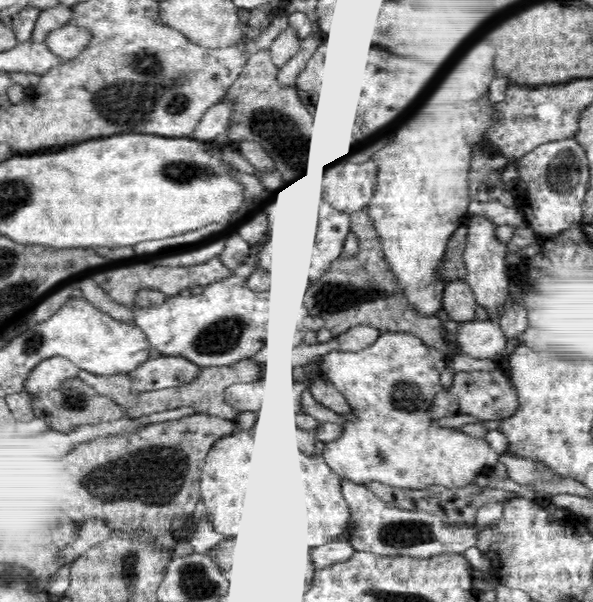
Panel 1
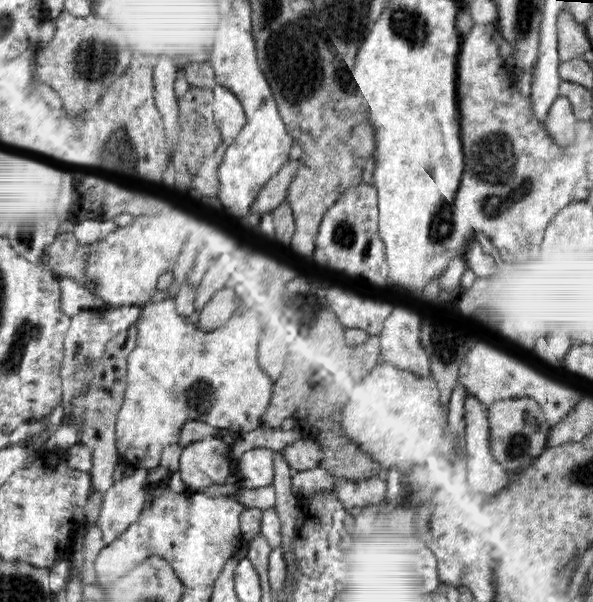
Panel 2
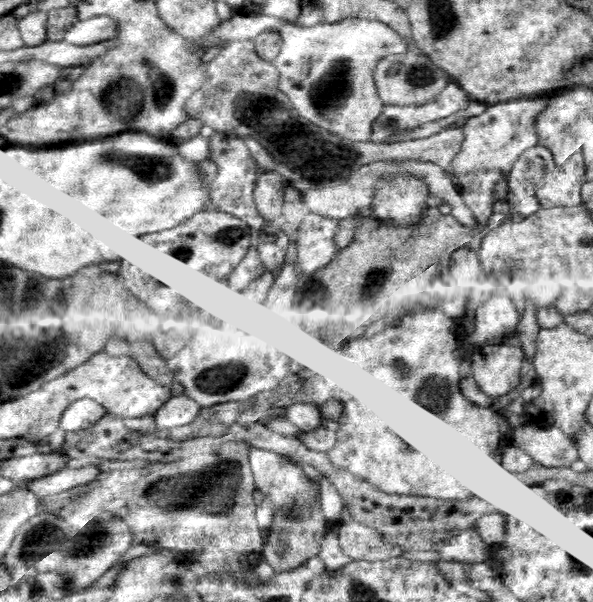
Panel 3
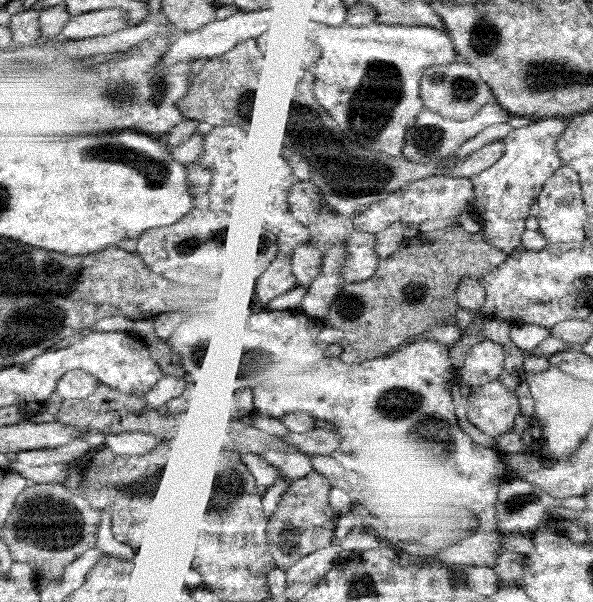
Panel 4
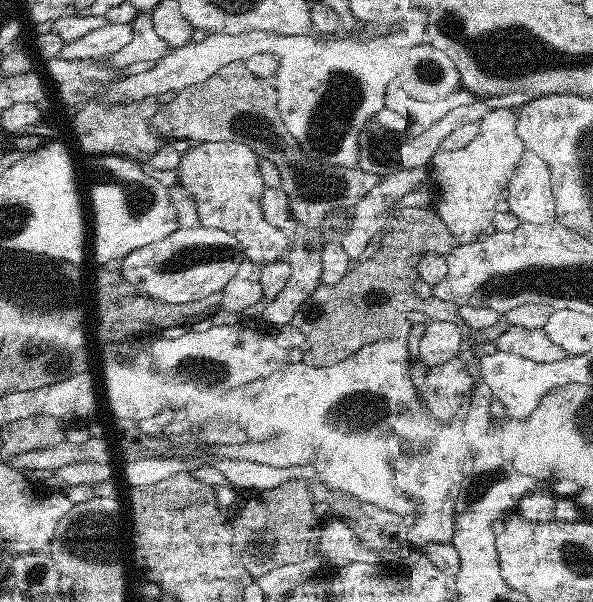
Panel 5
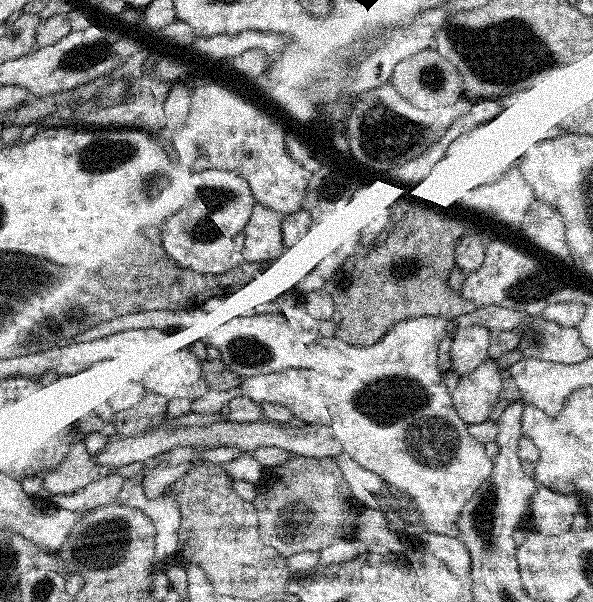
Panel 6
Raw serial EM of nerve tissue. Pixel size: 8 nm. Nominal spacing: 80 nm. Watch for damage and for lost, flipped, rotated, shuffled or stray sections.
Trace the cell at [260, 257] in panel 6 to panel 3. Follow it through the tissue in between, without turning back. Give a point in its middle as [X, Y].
[250, 268]

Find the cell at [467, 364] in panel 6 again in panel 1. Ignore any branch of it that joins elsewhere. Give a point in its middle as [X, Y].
[482, 340]

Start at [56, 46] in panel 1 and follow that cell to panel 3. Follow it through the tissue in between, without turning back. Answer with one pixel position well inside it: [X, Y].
[101, 29]

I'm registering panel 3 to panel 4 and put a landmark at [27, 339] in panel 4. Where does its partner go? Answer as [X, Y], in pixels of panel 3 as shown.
[33, 369]

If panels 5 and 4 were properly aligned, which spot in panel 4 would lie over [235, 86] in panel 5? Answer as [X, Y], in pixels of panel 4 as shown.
[247, 68]

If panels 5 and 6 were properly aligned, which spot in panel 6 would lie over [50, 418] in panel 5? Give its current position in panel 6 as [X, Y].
[27, 387]

